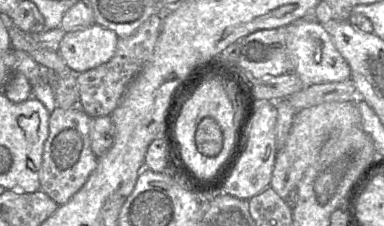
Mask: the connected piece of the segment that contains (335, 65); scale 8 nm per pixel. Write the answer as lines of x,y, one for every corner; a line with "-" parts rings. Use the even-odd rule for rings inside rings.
299,19
284,27
286,47
292,71
305,86
321,83
341,82
351,77
351,69
344,57
336,49
326,26
318,21

